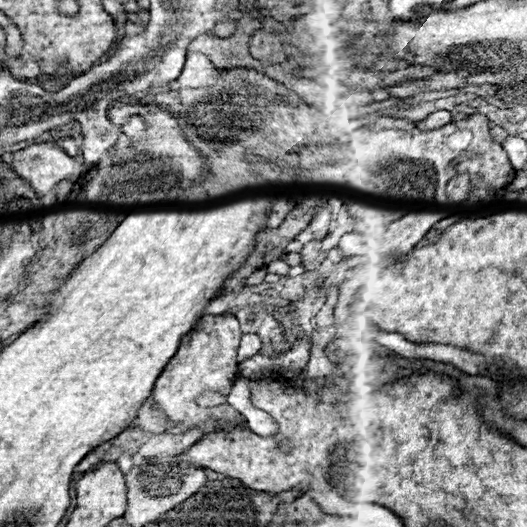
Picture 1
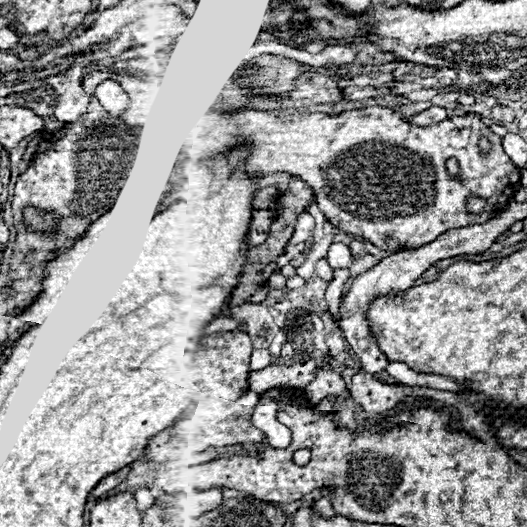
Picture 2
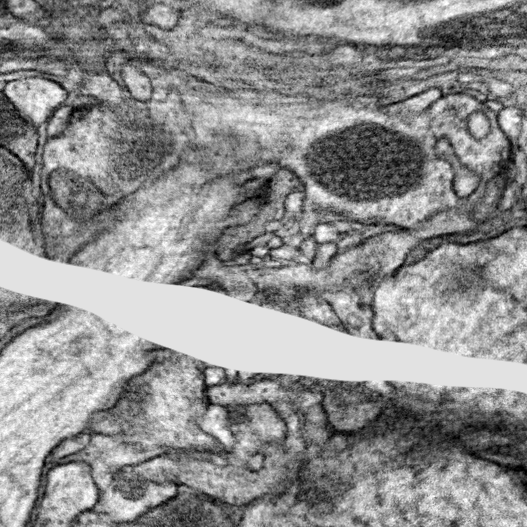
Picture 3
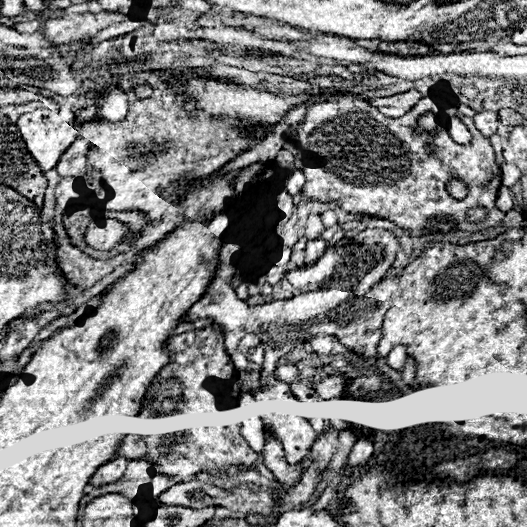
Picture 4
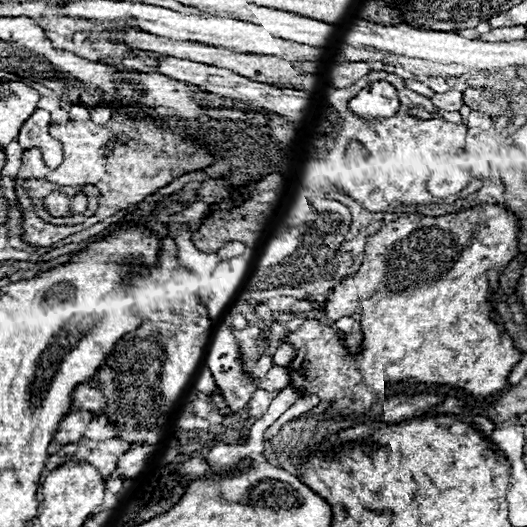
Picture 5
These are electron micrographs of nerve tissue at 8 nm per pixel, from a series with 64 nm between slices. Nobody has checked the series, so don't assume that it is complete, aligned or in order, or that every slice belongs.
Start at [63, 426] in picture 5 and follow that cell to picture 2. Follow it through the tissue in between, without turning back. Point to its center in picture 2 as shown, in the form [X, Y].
[111, 481]

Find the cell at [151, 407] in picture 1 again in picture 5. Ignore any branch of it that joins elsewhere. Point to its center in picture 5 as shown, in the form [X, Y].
[89, 396]

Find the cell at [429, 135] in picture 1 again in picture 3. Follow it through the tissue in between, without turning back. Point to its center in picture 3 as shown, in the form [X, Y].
[357, 164]

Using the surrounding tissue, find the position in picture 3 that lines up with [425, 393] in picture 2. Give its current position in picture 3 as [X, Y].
[405, 404]

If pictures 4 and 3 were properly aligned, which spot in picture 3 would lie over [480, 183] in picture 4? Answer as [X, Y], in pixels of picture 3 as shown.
[489, 178]

